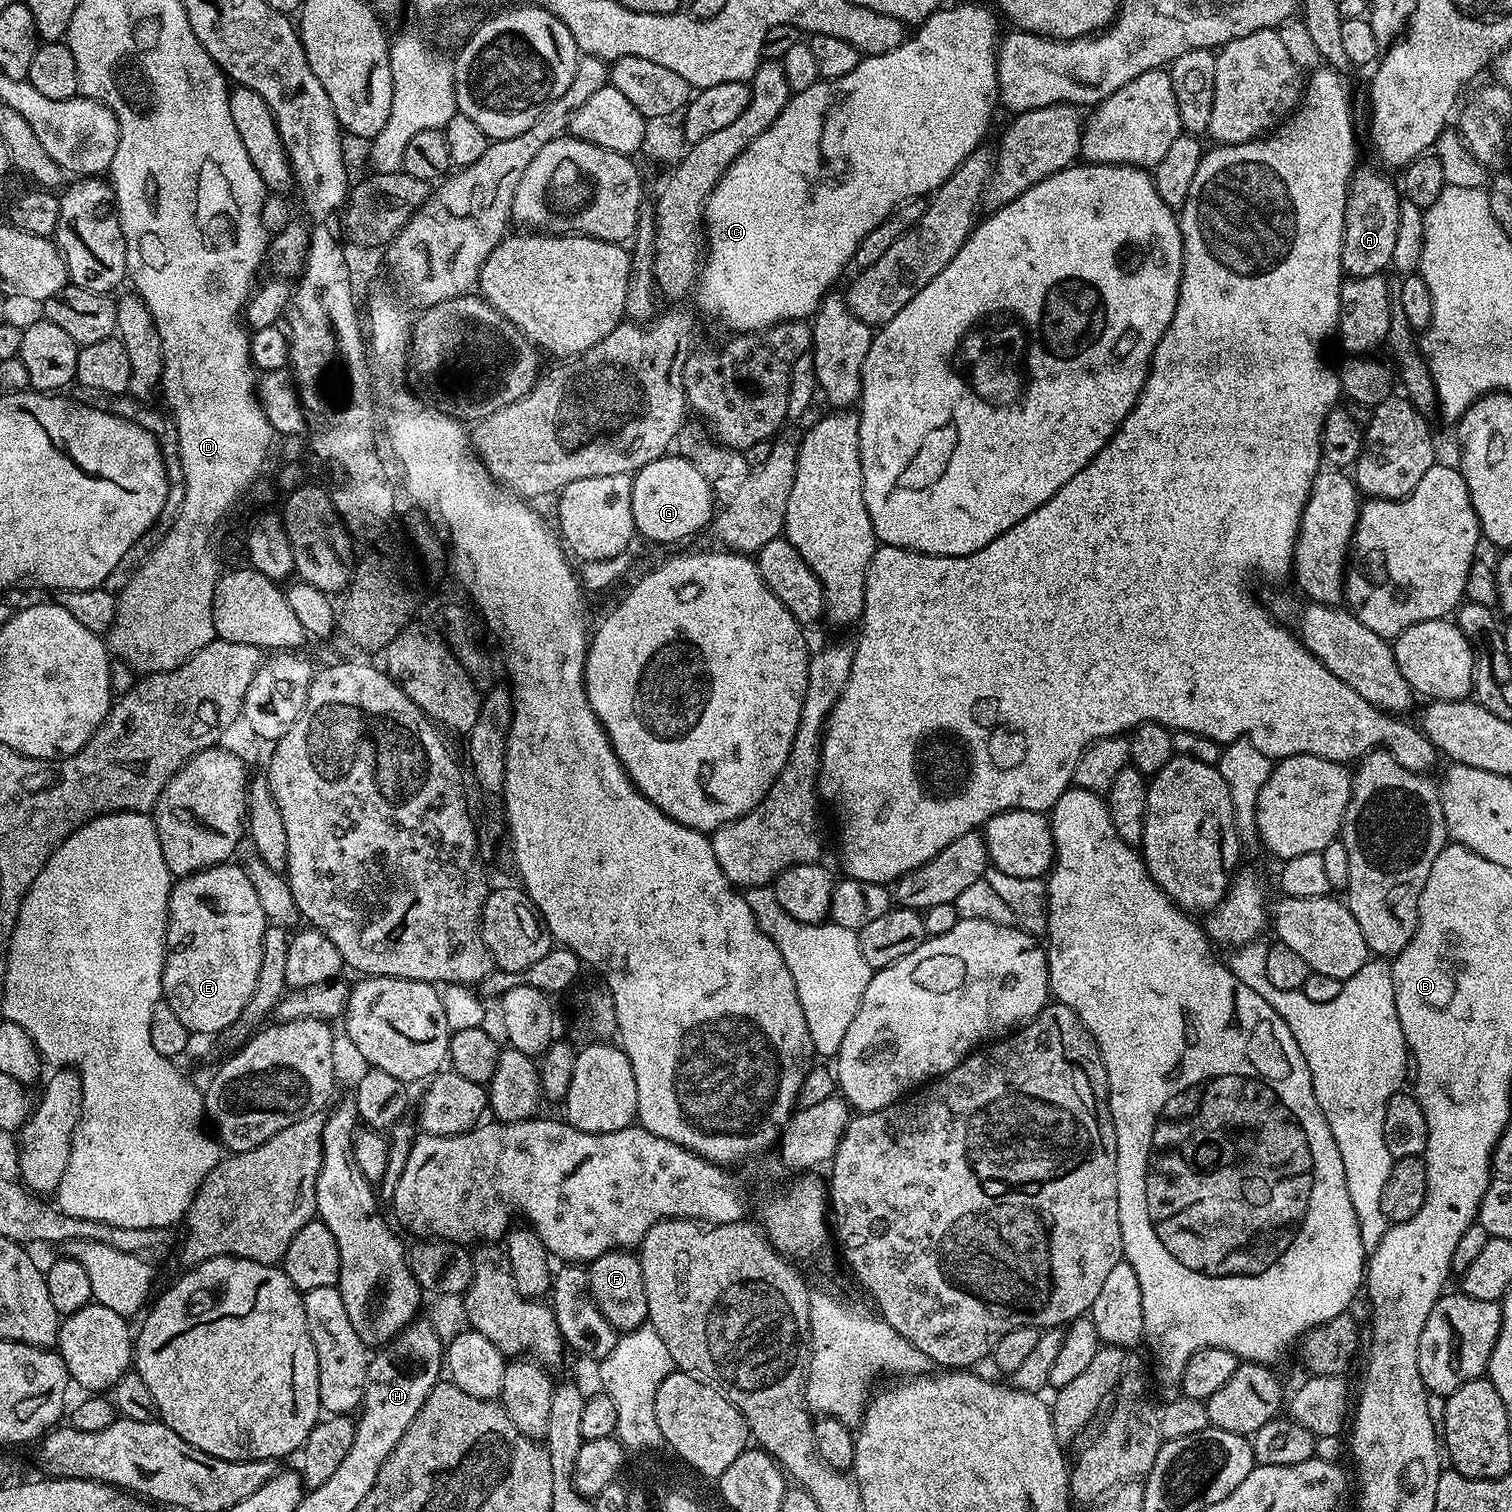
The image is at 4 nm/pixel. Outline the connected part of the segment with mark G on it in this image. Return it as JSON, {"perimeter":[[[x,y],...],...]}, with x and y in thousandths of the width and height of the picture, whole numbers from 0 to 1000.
{"perimeter":[[[442,300],[423,310],[418,315],[417,335],[421,353],[434,360],[447,360],[462,349],[468,350],[472,343],[472,327],[467,316],[452,302]]]}

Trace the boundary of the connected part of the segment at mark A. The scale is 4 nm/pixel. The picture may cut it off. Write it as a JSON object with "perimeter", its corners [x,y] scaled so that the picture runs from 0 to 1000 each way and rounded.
{"perimeter":[[[897,113],[895,116],[894,120],[892,123],[892,133],[889,140],[889,159],[888,160],[888,168],[886,169],[887,178],[892,183],[901,184],[903,183],[912,183],[921,173],[922,160],[924,159],[925,139],[927,134],[927,128],[923,118],[915,116],[913,114]]]}

